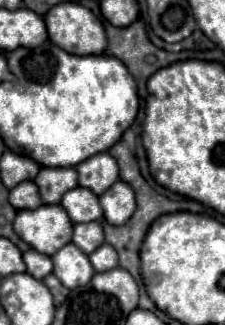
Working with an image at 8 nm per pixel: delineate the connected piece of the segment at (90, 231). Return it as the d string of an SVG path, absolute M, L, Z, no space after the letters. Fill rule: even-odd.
M100 221L92 223L78 223L74 225L74 237L72 243L80 247L86 255L90 255L94 249L98 249L104 243L104 231Z

